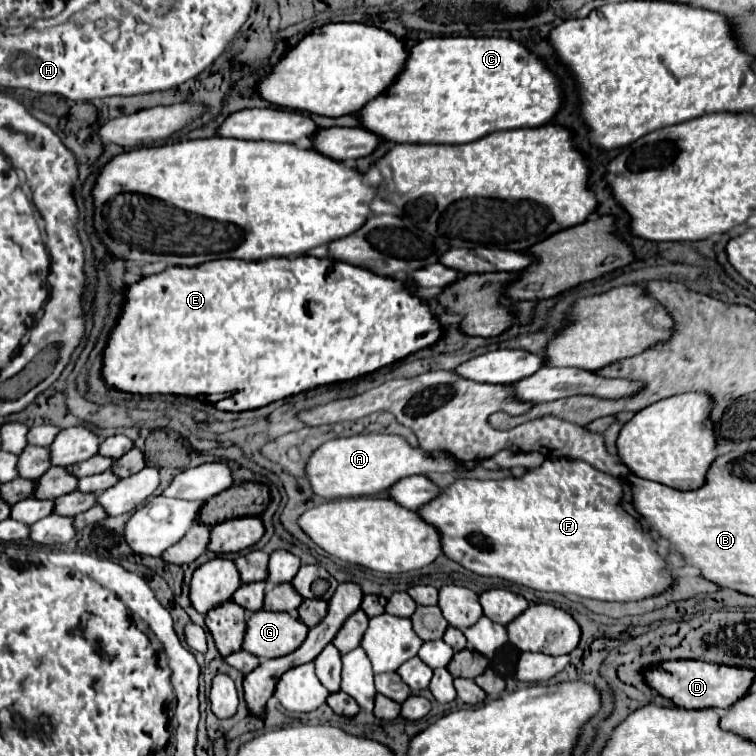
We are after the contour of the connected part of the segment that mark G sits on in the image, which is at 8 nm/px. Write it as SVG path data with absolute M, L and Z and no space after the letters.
M255 612L247 622L243 648L257 658L279 658L297 650L309 628L285 612Z

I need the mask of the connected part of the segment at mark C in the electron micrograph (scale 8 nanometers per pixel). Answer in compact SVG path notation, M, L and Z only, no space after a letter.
M433 36L407 50L403 70L393 84L359 110L361 126L391 144L467 144L497 130L537 128L561 108L559 80L525 46L509 38Z

